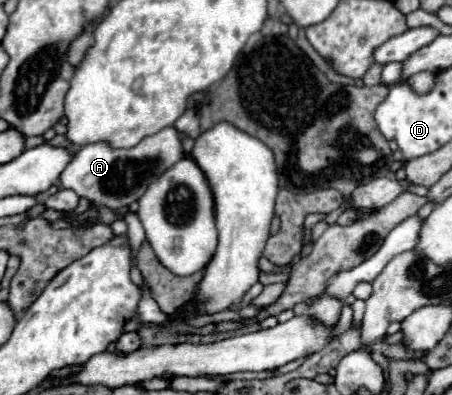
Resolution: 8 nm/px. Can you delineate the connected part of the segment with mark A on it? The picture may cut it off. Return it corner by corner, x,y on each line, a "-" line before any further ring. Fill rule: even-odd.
166,126
152,136
144,136
134,148
128,150
112,148
108,142
86,144
62,172
60,186
72,188
78,196
84,196
94,204
106,204
108,208
118,210
138,200
142,192
146,192
148,184
166,172
166,168
174,166
182,156
182,142
174,126

